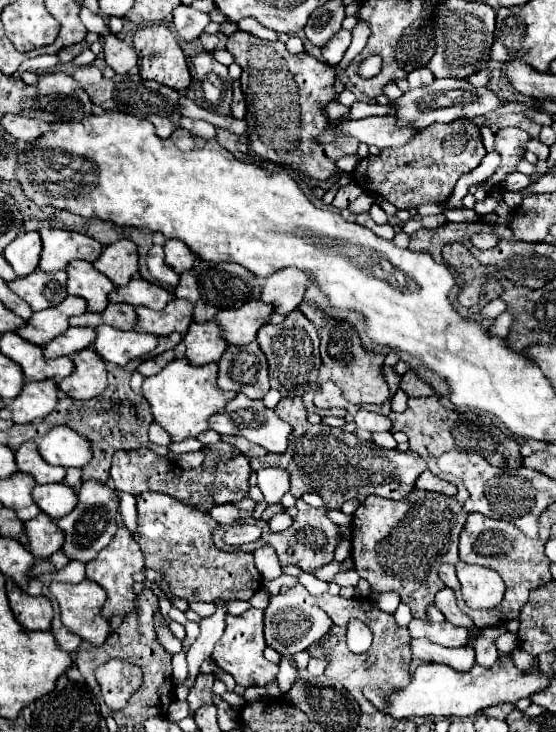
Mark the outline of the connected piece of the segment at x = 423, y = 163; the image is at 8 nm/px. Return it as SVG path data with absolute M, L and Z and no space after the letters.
M457 119L447 125L433 123L417 133L405 147L383 149L379 155L361 159L351 177L363 191L381 195L397 209L409 209L409 205L423 203L445 203L459 177L473 171L485 153L479 127L475 123L465 119Z

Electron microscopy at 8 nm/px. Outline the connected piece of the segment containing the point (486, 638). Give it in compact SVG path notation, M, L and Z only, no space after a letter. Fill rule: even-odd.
M503 625L497 627L485 627L479 629L475 641L473 641L473 649L475 649L475 659L481 665L493 665L499 657L499 651L495 647L495 641L499 635L503 635L507 629Z

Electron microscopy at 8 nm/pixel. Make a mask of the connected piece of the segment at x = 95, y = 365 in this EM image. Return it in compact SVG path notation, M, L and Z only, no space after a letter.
M83 349L73 355L75 371L59 383L59 389L73 399L93 399L105 391L107 369L105 361L93 351Z

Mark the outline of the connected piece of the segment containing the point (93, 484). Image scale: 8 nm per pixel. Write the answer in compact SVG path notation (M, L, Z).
M95 479L83 481L83 485L79 487L79 505L69 515L57 521L57 525L65 531L63 551L71 559L79 559L83 563L95 559L97 553L109 545L109 539L113 539L117 531L117 513L119 499L113 489L109 489L105 483L97 483Z

